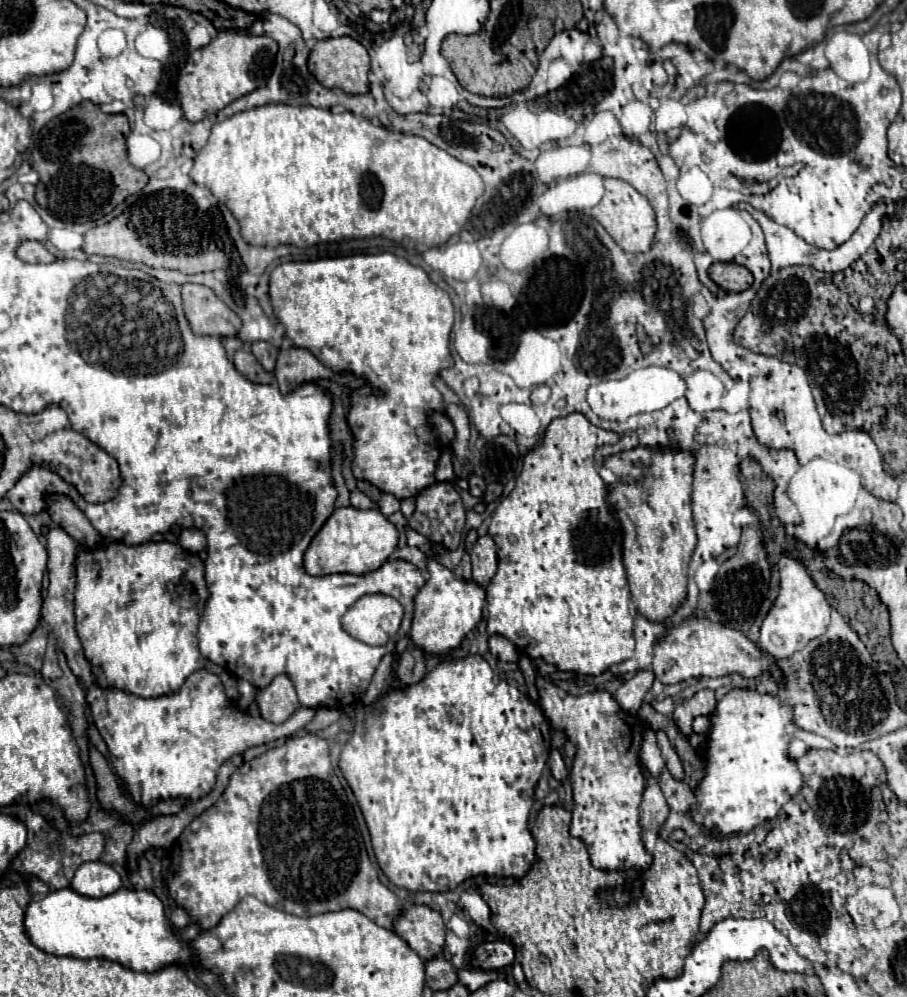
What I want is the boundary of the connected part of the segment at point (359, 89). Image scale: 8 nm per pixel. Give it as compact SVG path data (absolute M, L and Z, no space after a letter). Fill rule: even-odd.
M336 37L336 39L318 41L310 53L308 69L324 87L340 87L344 93L350 93L350 95L362 95L370 91L370 83L368 83L370 55L366 47L352 37Z

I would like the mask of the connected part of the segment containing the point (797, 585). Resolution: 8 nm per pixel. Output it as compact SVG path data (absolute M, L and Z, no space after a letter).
M780 555L778 571L780 571L780 593L760 627L760 639L758 639L760 649L772 659L790 657L792 653L806 647L818 635L824 635L830 625L830 609L832 609L824 593L816 587L806 567L798 559Z

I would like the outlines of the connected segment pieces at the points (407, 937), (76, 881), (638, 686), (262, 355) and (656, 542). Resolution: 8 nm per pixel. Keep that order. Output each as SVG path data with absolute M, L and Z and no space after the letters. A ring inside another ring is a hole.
M412 905L394 921L396 933L424 959L430 961L442 953L446 943L446 925L442 915L424 905Z
M96 861L80 865L70 887L86 897L104 897L122 889L122 879L112 865Z
M648 669L638 671L632 679L628 679L626 683L620 685L614 699L620 703L620 707L628 715L638 715L638 711L644 703L644 695L650 691L652 683L654 683L654 673L652 671L648 671Z
M256 341L250 345L250 351L254 353L254 357L260 361L260 365L266 369L266 371L272 371L274 365L276 365L276 355L278 355L278 349L268 343L268 341Z
M674 445L668 447L634 447L630 451L622 451L604 459L604 467L616 475L616 483L608 485L608 503L616 511L616 519L624 531L622 539L622 561L628 575L628 585L632 593L632 603L638 613L652 621L660 621L670 617L678 605L686 599L686 571L696 547L696 529L690 507L690 491L694 481L694 453L686 449L678 449ZM630 477L632 481L624 481ZM646 501L652 511L646 511Z

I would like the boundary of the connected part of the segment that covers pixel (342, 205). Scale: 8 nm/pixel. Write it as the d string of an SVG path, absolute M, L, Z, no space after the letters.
M280 103L240 111L216 123L208 143L194 157L190 179L204 183L234 213L242 227L242 237L250 245L264 247L282 243L308 247L326 241L388 237L394 241L412 239L424 251L444 245L456 235L484 191L480 175L470 165L424 137L376 127L366 117L350 111L332 115L330 109Z

